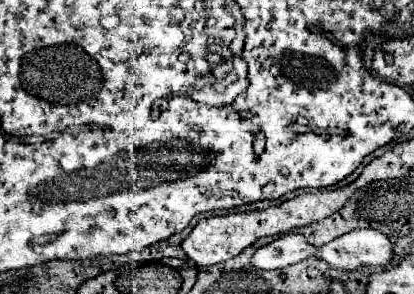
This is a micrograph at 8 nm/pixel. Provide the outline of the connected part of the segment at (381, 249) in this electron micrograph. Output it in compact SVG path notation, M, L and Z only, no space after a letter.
M366 228L324 244L316 250L316 256L338 270L386 268L394 258L394 246L386 234Z

